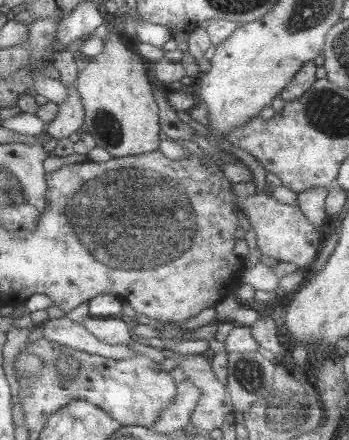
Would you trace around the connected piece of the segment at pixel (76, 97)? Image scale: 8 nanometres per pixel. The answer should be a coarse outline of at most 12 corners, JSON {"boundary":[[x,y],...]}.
{"boundary":[[76,84],[47,130],[70,138],[86,125],[87,110]]}

